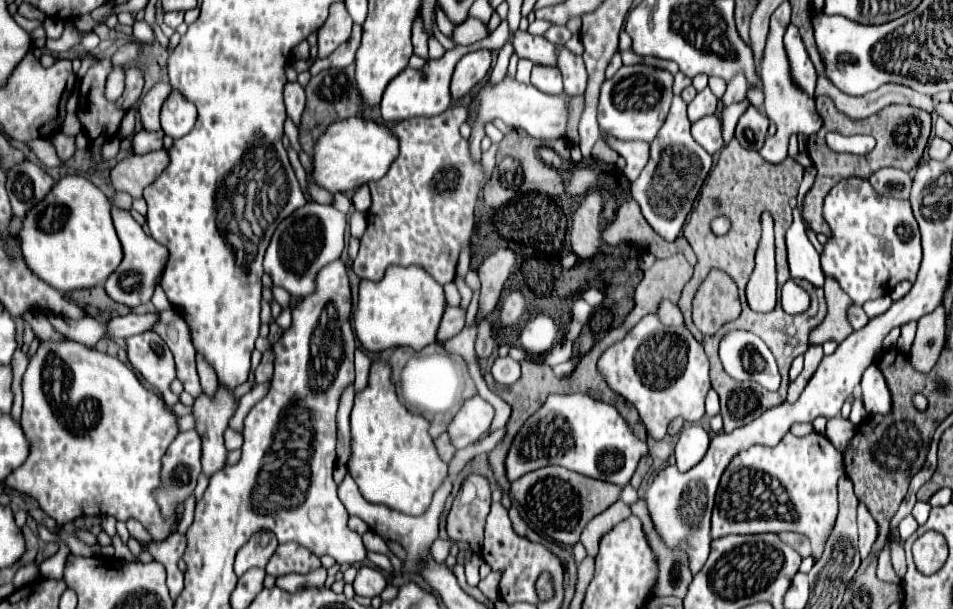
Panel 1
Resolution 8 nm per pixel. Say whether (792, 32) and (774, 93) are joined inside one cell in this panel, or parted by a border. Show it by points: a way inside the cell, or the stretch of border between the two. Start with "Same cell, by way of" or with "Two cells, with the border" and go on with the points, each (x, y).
Two cells, with the border (790, 24), (784, 35), (784, 45), (790, 60), (790, 67), (792, 67), (792, 77), (794, 78), (794, 81), (810, 96), (810, 99), (813, 100)

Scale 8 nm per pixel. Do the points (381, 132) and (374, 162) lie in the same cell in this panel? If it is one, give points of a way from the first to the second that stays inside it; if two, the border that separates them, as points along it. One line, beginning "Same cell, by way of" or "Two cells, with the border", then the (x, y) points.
Same cell, by way of (372, 154)

